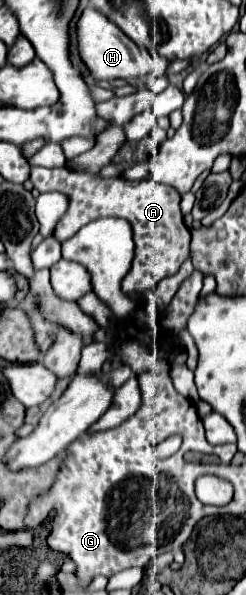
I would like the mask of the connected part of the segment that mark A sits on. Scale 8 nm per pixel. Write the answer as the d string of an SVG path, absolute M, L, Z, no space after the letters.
M32 167L30 181L40 193L60 191L70 197L70 207L54 229L58 241L66 241L80 227L100 217L120 217L132 225L136 249L130 273L126 273L126 277L122 279L122 291L126 295L144 293L152 289L160 279L178 273L182 263L190 257L190 231L184 225L180 211L180 195L174 187L160 185L152 179L144 181L126 181L120 177L98 179L88 173L72 173L68 169L44 169L44 167Z

